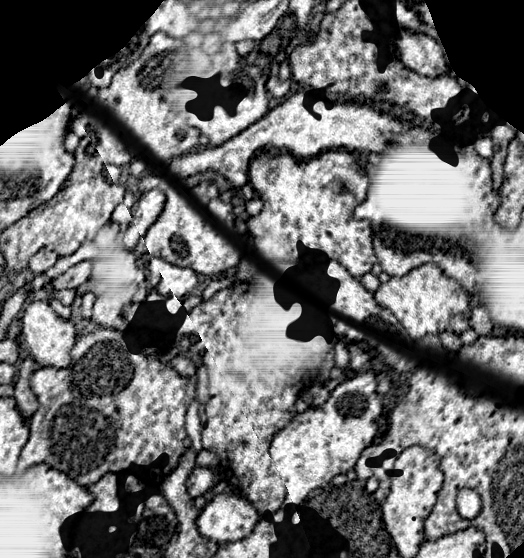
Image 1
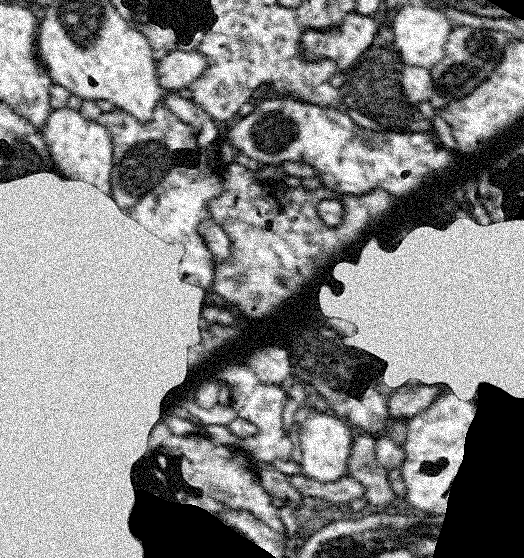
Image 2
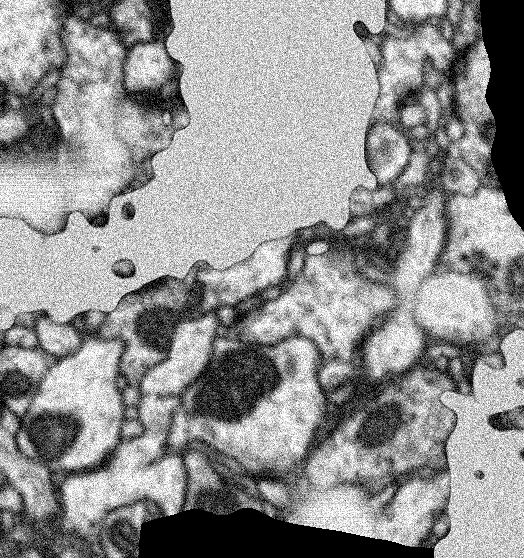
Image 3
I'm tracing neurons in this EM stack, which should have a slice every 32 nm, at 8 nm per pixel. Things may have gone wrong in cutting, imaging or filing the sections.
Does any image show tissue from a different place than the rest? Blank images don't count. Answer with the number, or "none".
none

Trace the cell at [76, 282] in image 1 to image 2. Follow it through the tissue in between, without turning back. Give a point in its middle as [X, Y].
[239, 429]

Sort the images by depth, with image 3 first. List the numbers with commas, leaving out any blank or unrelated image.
3, 2, 1

